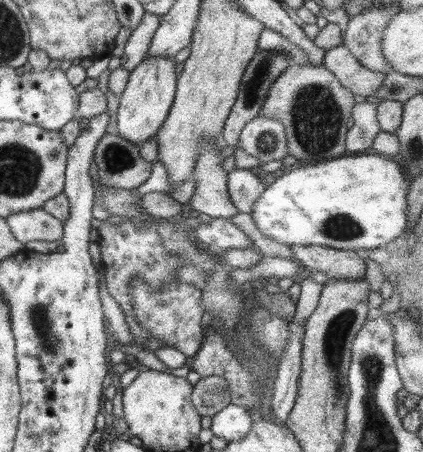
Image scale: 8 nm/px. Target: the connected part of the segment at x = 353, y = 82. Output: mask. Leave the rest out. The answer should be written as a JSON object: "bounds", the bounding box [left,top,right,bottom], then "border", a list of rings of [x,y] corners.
{"bounds":[323,44,387,98],"border":[[[344,44],[325,49],[323,66],[331,70],[338,82],[353,95],[365,98],[375,95],[387,77],[385,73],[374,72],[360,65]]]}

